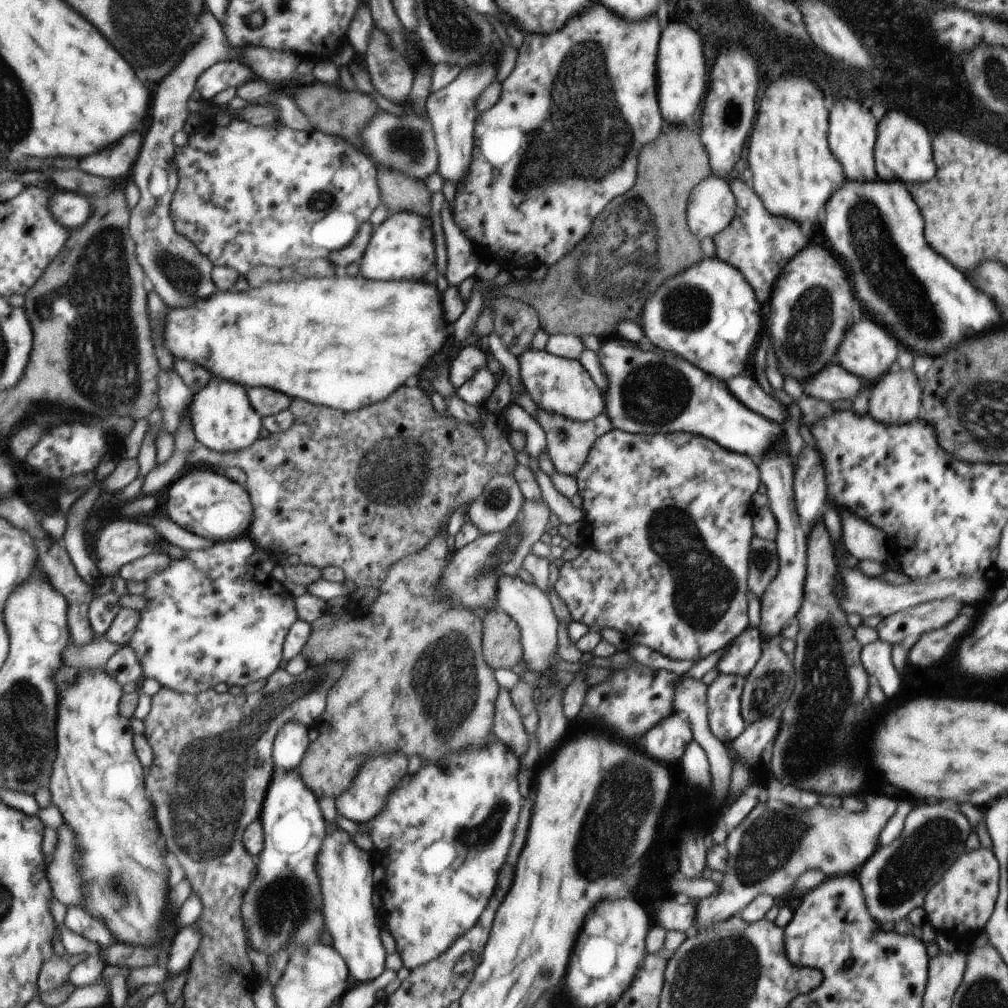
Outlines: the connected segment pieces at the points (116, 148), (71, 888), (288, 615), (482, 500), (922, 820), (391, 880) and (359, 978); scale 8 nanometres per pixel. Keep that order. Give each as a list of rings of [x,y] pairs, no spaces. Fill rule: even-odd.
[[[133,132],[131,136],[127,136],[127,140],[119,140],[117,144],[111,144],[111,148],[105,148],[103,152],[97,152],[95,156],[83,160],[81,168],[103,178],[123,178],[137,162],[141,142],[141,132]]]
[[[64,822],[56,832],[57,842],[50,858],[48,867],[50,868],[50,883],[54,889],[54,896],[66,907],[76,906],[83,908],[83,878],[77,868],[75,854],[77,844],[75,844],[75,834]]]
[[[247,535],[245,538],[239,537],[237,540],[214,544],[209,549],[187,551],[187,558],[185,560],[172,560],[172,565],[167,570],[150,578],[146,582],[147,590],[145,590],[143,595],[147,595],[147,598],[149,598],[148,608],[139,611],[142,614],[142,618],[139,621],[132,640],[129,642],[129,646],[133,647],[139,655],[146,677],[156,678],[163,687],[169,687],[182,693],[194,695],[213,689],[213,686],[217,686],[219,682],[224,682],[229,687],[235,685],[243,687],[247,686],[247,684],[253,684],[253,682],[259,682],[259,680],[267,680],[275,671],[280,669],[279,666],[281,666],[281,662],[284,659],[284,647],[287,635],[293,624],[295,624],[295,621],[299,619],[298,610],[295,606],[295,596],[290,589],[283,582],[277,580],[277,578],[273,578],[271,574],[263,570],[263,564],[255,564],[255,570],[251,570],[249,560],[257,552],[257,548],[256,542],[251,536]]]
[[[493,475],[466,514],[481,533],[510,530],[521,512],[524,498],[521,487],[511,475]]]
[[[941,804],[913,808],[903,828],[890,844],[879,845],[863,868],[855,873],[864,896],[870,917],[879,924],[897,922],[907,917],[909,911],[921,907],[925,894],[949,870],[958,856],[965,854],[965,844],[971,834],[971,826],[963,814],[943,808]]]
[[[494,739],[481,751],[463,749],[447,754],[439,764],[425,762],[421,768],[407,776],[403,784],[394,786],[395,796],[375,819],[365,825],[373,842],[373,856],[377,864],[385,862],[385,894],[381,894],[385,924],[393,936],[402,966],[411,970],[434,960],[447,950],[461,934],[465,934],[483,912],[495,888],[499,866],[507,856],[513,838],[513,828],[521,808],[521,794],[517,790],[519,762],[515,755]],[[387,852],[381,860],[379,854]]]
[[[336,823],[327,824],[323,860],[318,860],[319,876],[323,876],[323,914],[327,916],[327,930],[331,932],[332,946],[342,953],[356,982],[374,981],[385,968],[385,949],[379,942],[375,910],[371,906],[371,858],[355,844],[349,832]]]

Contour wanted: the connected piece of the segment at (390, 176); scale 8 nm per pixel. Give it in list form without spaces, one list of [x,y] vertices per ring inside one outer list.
[[[378,163],[373,164],[378,168],[379,190],[389,213],[409,211],[424,217],[429,216],[431,193],[423,182],[396,173]]]

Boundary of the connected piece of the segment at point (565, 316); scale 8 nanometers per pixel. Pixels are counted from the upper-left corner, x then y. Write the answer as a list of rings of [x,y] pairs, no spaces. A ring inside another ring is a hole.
[[[667,124],[667,132],[659,136],[659,144],[643,148],[643,156],[639,156],[639,184],[630,188],[627,196],[618,196],[603,207],[592,230],[575,249],[552,264],[540,282],[524,278],[522,285],[516,285],[512,278],[505,287],[494,290],[489,296],[507,295],[531,305],[537,313],[540,328],[548,336],[559,333],[580,338],[593,335],[601,340],[616,335],[619,319],[629,317],[640,324],[642,308],[650,294],[671,275],[679,274],[701,259],[699,242],[686,223],[686,207],[693,188],[709,175],[709,167],[709,156],[705,154],[697,132],[689,132],[685,126]]]

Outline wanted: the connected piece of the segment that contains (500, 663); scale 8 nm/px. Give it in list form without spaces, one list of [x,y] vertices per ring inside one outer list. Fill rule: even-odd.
[[[497,605],[481,620],[482,655],[490,668],[510,669],[520,662],[523,652],[518,623]]]

